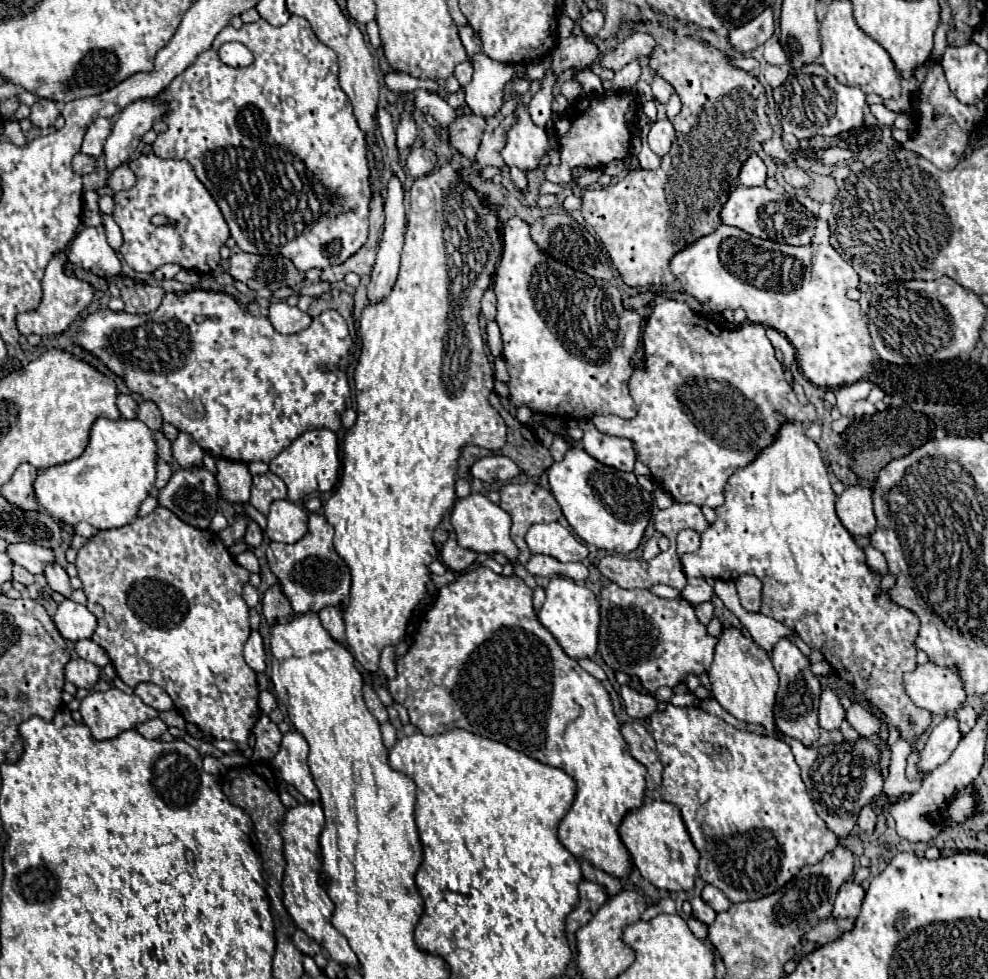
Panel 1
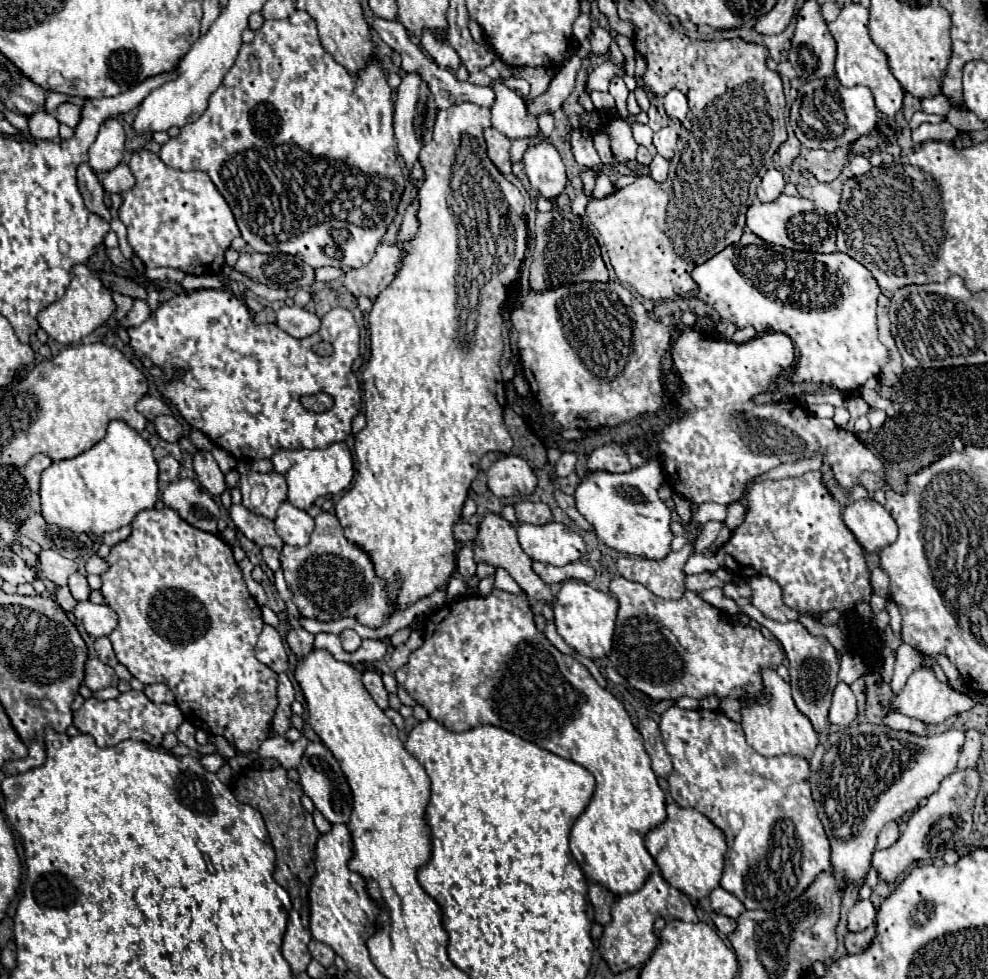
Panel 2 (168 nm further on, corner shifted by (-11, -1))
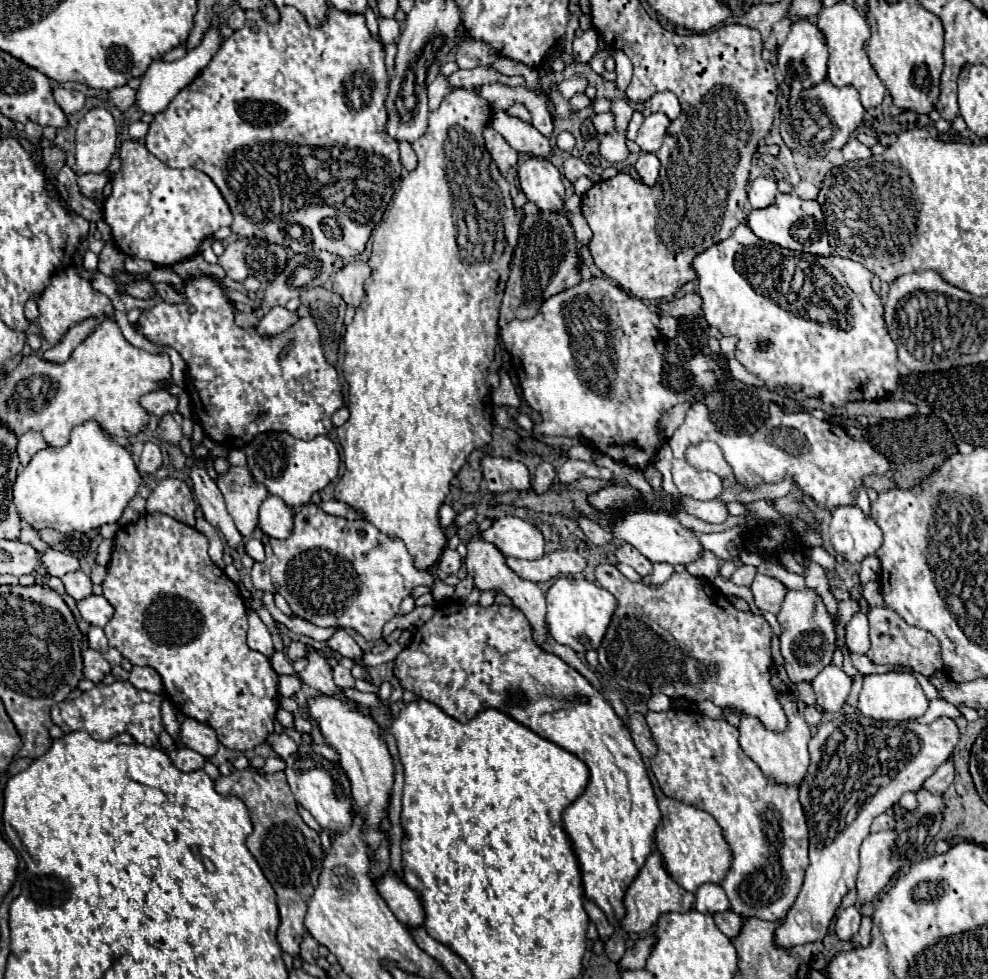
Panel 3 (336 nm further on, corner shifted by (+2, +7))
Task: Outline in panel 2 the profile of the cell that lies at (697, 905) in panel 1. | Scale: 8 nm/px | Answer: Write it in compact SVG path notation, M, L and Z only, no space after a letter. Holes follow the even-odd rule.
M711 914L711 918L713 918L713 924L717 926L717 930L721 932L721 934L729 934L729 932L733 932L735 930L735 920L733 918L729 918L729 916L723 916L723 914Z

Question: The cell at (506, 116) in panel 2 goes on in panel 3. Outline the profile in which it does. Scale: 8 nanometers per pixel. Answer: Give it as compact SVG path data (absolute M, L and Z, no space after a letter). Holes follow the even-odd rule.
M496 110L490 124L520 154L538 158L548 158L552 154L548 138L544 138L532 124L526 124L518 118L510 118L504 110Z

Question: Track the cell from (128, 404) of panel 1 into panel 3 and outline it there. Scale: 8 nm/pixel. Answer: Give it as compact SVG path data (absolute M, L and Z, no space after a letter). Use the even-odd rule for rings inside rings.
M156 390L150 394L144 394L140 398L140 404L154 416L164 416L170 412L176 412L178 408L178 396L170 394L168 390Z

